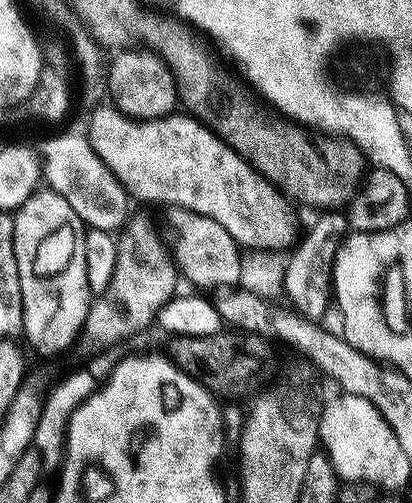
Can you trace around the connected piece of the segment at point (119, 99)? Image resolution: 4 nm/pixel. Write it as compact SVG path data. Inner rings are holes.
M133 47L116 52L112 57L115 58L112 61L110 58L109 64L106 66L110 89L109 97L115 108L124 117L132 117L134 121L156 121L162 117L170 117L176 112L177 106L180 104L179 91L175 88L175 77L172 76L166 65L148 52L138 51Z

